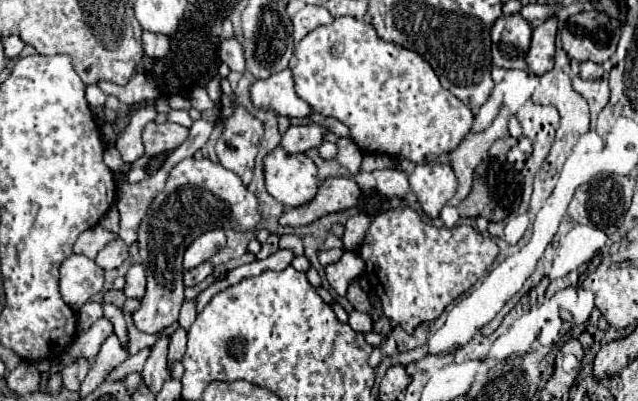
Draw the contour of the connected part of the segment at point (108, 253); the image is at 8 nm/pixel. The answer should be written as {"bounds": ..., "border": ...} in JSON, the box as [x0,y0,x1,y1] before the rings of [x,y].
{"bounds":[95,240,127,270],"border":[[[115,240],[107,244],[103,250],[99,250],[95,262],[103,270],[113,270],[113,268],[119,268],[125,258],[127,258],[127,244],[123,240]]]}

